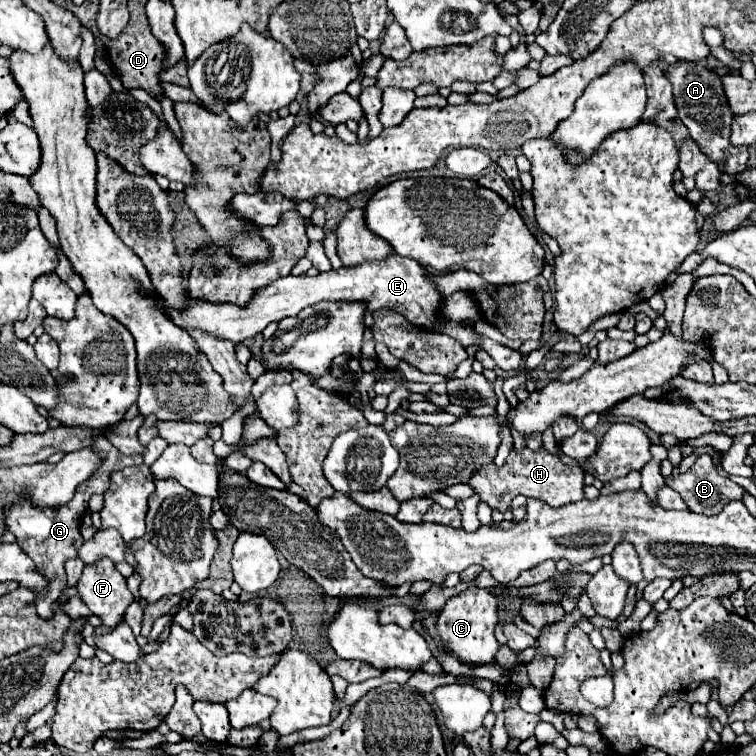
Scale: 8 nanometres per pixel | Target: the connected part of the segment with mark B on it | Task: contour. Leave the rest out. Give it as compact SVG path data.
M700 455L686 473L680 473L676 479L668 477L666 483L682 495L690 511L702 515L716 515L724 505L740 501L746 493L744 487L716 471L710 455Z

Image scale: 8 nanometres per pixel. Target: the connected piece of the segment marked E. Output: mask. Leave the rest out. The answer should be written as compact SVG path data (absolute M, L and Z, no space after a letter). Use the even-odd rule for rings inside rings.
M396 253L388 255L382 261L370 261L370 263L358 265L358 267L330 269L330 271L318 273L316 277L308 277L308 275L294 277L294 275L290 275L290 277L278 279L278 281L270 283L266 289L260 289L254 295L254 301L246 309L238 309L238 305L206 305L204 301L190 301L190 307L186 309L186 313L174 313L174 309L170 309L168 305L166 305L166 311L170 313L174 323L178 323L184 329L198 327L198 329L202 329L210 335L228 339L232 343L242 343L242 341L252 339L258 333L262 333L268 323L282 321L284 317L292 317L292 315L300 313L304 307L320 303L324 299L330 299L330 301L366 301L368 311L388 307L388 309L398 311L410 323L414 323L418 327L426 327L426 329L440 331L440 333L446 333L450 337L456 337L462 345L470 345L470 343L480 339L482 349L496 361L496 365L502 371L518 369L522 365L522 359L524 359L514 349L508 349L508 347L504 347L504 345L500 345L492 339L478 337L474 333L474 329L466 327L464 323L438 321L436 311L438 311L438 303L442 301L442 295L438 293L434 283L430 283L426 279L426 271L416 261L398 257Z

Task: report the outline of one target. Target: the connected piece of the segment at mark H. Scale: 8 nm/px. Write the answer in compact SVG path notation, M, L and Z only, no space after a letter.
M512 447L510 455L502 467L498 467L494 461L482 465L480 469L476 469L472 473L472 477L468 479L468 485L474 487L474 491L480 495L480 501L488 503L490 509L498 509L502 513L506 513L510 509L510 501L514 499L514 495L536 497L536 499L548 503L550 507L562 507L566 503L584 499L584 491L582 491L584 489L584 469L580 465L578 467L564 465L560 461L560 457L552 455L544 447L540 447L538 451L532 451L528 447L524 447L522 451L516 451Z

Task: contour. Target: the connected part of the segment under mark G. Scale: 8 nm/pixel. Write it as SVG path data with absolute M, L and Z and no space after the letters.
M94 437L91 444L92 448L104 461L98 468L98 473L94 473L87 482L79 485L75 491L72 501L68 505L60 505L60 507L38 507L32 505L30 499L20 499L14 505L8 505L4 511L4 523L8 527L8 531L12 531L16 535L16 543L20 545L20 549L34 561L36 569L40 575L44 575L50 583L46 587L44 595L36 595L34 603L36 603L36 611L42 619L50 619L52 617L52 603L58 601L60 593L66 589L66 573L64 573L64 563L72 557L76 557L78 549L82 547L84 539L80 535L80 523L84 517L84 511L88 509L88 501L94 493L106 493L108 485L110 485L110 475L114 471L120 471L124 467L136 467L142 465L144 459L142 457L128 457L118 453L118 449L110 444L104 437Z

